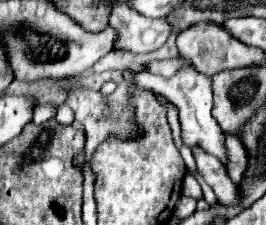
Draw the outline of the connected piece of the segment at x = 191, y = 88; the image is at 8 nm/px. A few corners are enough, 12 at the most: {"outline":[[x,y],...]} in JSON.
{"outline":[[194,66],[136,82],[180,110],[182,140],[222,164],[222,128],[210,114],[212,78]]}

